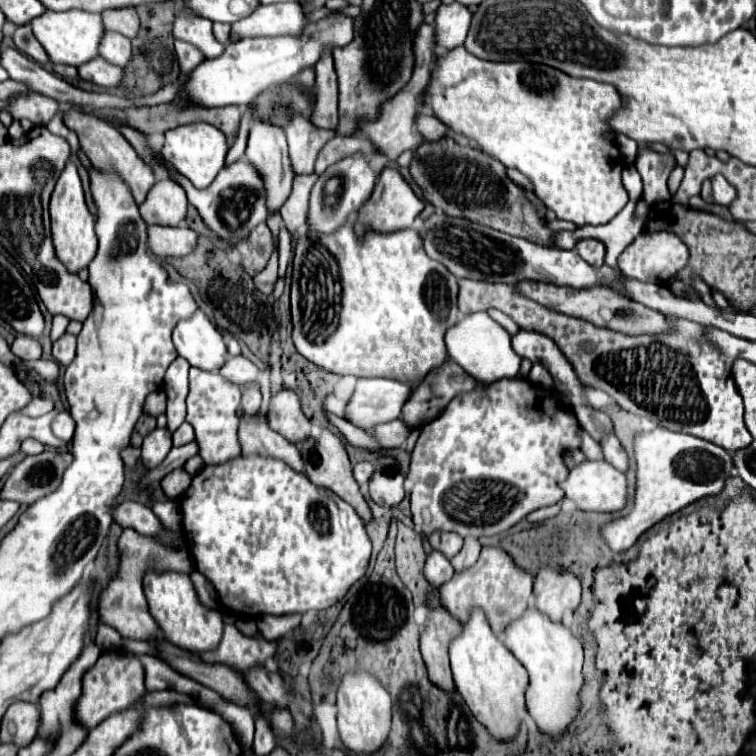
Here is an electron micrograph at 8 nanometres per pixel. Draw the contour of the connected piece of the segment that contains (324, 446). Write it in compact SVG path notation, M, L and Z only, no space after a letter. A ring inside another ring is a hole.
M324 429L320 439L306 439L302 445L300 445L300 455L304 459L304 473L306 477L316 483L316 487L324 487L324 489L330 489L332 493L336 493L340 499L344 499L346 503L350 503L356 513L362 517L364 523L370 523L372 521L372 511L366 503L366 499L362 497L360 493L360 487L352 475L352 465L348 461L348 455L346 455L346 449L344 449L344 443L338 435L334 435L332 431Z

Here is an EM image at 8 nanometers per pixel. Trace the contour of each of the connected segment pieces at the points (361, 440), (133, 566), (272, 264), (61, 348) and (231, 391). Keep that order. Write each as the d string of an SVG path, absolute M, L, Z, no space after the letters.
M328 411L324 413L324 417L344 435L344 439L346 439L352 447L364 449L364 451L382 451L382 445L380 445L372 435L368 435L366 431L354 427L352 423L346 423L346 419L336 417L334 413L328 413Z
M124 529L120 539L118 539L118 551L120 551L120 569L108 583L108 587L100 593L98 597L98 619L104 625L110 625L116 629L120 635L130 637L130 639L140 639L140 641L150 641L158 637L158 625L150 617L148 603L142 591L142 579L148 569L154 569L156 573L164 571L178 571L178 573L192 573L194 563L188 553L180 553L178 549L174 551L172 547L164 547L158 537L144 537L138 535L134 529Z
M274 247L265 269L253 278L257 283L276 283L278 279L278 251Z
M64 333L60 341L54 343L52 347L52 355L54 355L54 361L60 363L62 367L68 367L76 355L76 337Z
M190 369L190 393L188 393L188 415L186 421L196 431L196 441L200 445L200 457L204 459L204 465L220 465L226 463L240 453L240 441L238 441L238 403L240 403L240 387L226 381L218 371L200 371Z

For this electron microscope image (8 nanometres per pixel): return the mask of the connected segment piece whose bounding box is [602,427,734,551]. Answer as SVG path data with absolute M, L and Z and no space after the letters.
M658 427L650 433L640 433L634 439L634 453L638 463L638 483L636 483L636 503L630 515L606 525L602 537L608 541L612 551L630 549L642 533L660 523L662 519L674 515L676 511L696 503L704 497L716 497L724 489L726 479L732 475L734 461L732 455L704 439L686 433L674 433Z

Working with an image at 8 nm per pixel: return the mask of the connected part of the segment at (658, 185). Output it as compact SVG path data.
M640 149L636 159L636 169L644 181L644 201L668 201L666 181L672 169L676 167L676 157L672 153L654 153L650 149Z

